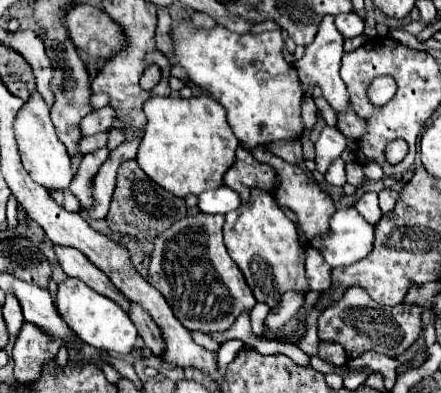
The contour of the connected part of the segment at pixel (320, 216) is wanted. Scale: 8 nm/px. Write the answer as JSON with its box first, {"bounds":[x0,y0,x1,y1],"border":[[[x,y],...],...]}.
{"bounds":[252,146,336,244],"border":[[[256,146],[256,148],[252,148],[252,154],[254,154],[256,160],[270,164],[270,166],[276,170],[276,174],[280,176],[280,186],[276,188],[274,196],[276,196],[278,204],[290,208],[290,210],[298,216],[298,230],[302,230],[306,244],[310,244],[310,240],[314,240],[314,238],[318,238],[318,236],[324,236],[324,234],[330,230],[330,226],[328,226],[330,216],[336,212],[332,198],[330,198],[326,192],[322,192],[322,190],[314,184],[314,180],[312,180],[304,170],[300,170],[296,164],[288,164],[288,162],[284,162],[282,158],[274,156],[272,152],[268,152],[266,146]]]}

